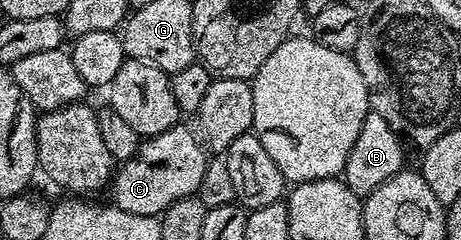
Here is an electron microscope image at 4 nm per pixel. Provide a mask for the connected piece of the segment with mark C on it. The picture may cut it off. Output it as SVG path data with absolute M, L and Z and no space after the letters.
M179 124L159 134L149 135L139 145L138 154L121 163L115 169L114 177L108 187L108 194L114 197L111 198L113 205L120 207L124 212L158 216L172 204L176 204L176 200L192 198L197 195L200 180L204 180L204 168L208 161L208 154L200 141L199 135L193 129L191 129L192 131L185 130L184 126Z

